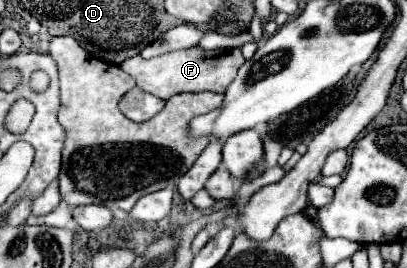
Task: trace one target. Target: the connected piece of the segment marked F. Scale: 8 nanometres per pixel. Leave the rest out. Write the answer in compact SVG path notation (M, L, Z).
M189 47L189 49L177 49L153 59L143 59L139 55L127 59L119 67L125 69L127 75L131 75L139 89L157 95L159 99L169 99L177 93L199 93L199 91L213 91L223 93L231 79L235 79L237 69L245 63L245 57L239 47L233 49L201 49L201 47Z

